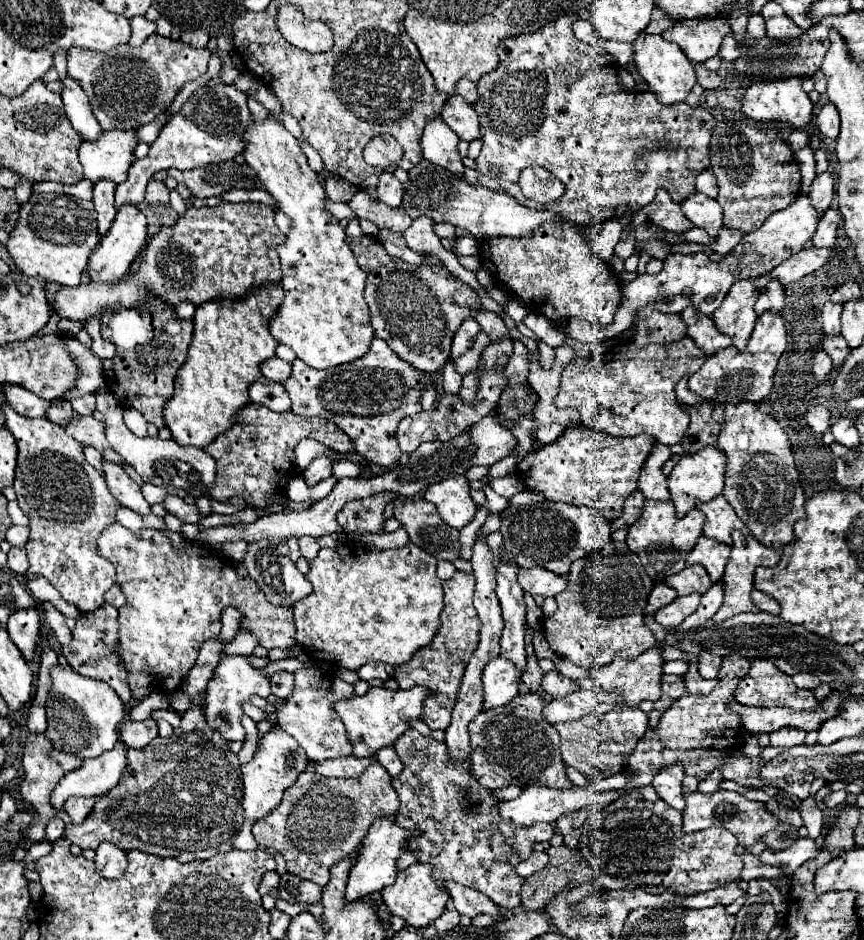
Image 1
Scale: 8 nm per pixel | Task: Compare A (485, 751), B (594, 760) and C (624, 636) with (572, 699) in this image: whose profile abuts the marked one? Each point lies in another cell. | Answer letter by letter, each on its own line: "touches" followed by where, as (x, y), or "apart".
A: touches (544, 716)
B: touches (586, 715)
C: apart

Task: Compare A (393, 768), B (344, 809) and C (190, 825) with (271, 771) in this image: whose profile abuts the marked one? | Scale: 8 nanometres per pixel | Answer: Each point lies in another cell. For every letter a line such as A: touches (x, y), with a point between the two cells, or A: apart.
A: apart
B: touches (282, 796)
C: touches (242, 792)

